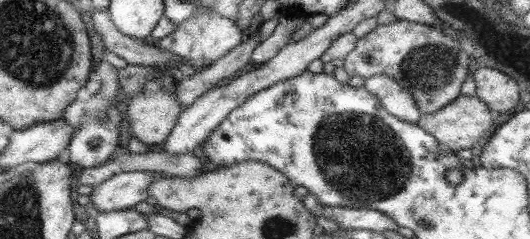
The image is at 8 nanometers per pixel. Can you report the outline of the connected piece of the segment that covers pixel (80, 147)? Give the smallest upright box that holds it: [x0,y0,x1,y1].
[68,100,121,167]

